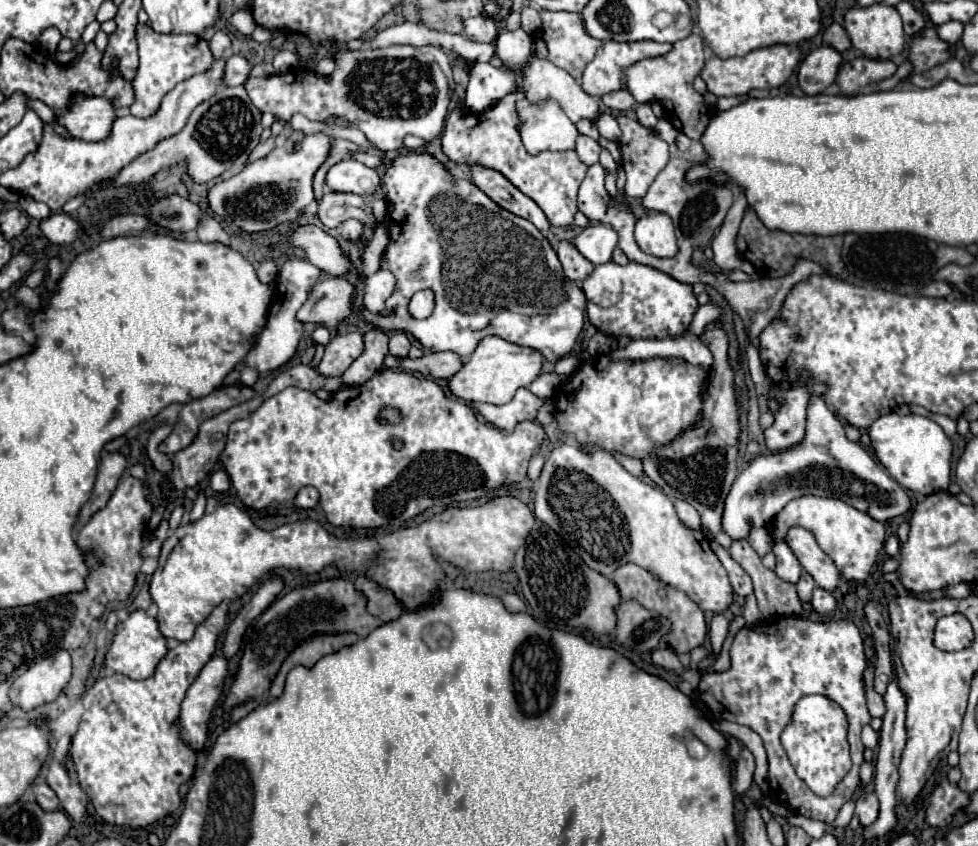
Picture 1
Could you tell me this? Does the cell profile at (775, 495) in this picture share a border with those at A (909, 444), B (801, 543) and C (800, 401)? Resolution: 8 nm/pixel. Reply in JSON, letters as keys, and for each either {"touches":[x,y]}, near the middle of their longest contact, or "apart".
{"A":{"touches":[887,471]},"B":"apart","C":{"touches":[805,428]}}

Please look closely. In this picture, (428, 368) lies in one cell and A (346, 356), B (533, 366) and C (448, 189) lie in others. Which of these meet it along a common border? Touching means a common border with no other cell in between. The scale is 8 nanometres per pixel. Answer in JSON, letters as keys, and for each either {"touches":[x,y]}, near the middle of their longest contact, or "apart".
{"A":"apart","B":{"touches":[457,371]},"C":{"touches":[446,350]}}

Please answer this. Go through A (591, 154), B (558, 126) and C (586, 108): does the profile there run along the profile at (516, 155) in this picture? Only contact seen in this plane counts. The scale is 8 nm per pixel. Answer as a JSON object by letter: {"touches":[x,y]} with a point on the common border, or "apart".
{"A":{"touches":[580,158]},"B":{"touches":[522,138]},"C":{"touches":[522,91]}}

